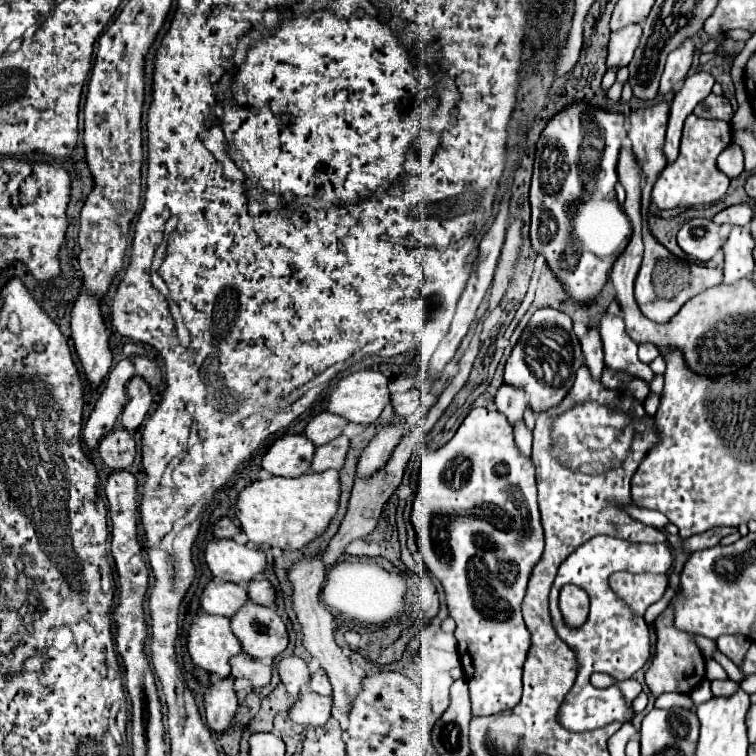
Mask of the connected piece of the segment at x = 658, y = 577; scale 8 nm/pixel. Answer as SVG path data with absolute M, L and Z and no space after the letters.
M615 572L609 577L612 589L640 615L666 591L666 574Z

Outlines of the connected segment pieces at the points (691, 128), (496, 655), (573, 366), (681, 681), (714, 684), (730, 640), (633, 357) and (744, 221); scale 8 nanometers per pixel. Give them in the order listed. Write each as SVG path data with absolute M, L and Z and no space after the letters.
M688 115L682 131L680 155L674 165L666 167L658 181L652 187L652 203L658 209L672 209L678 205L704 205L714 203L724 197L730 179L720 173L716 167L716 157L730 145L732 141L732 127L726 121L702 119L696 115Z
M474 407L448 443L438 449L422 447L420 487L412 507L412 525L422 565L442 583L448 613L456 621L454 635L470 687L472 715L494 715L512 709L522 696L524 659L531 645L520 607L528 577L544 549L544 529L536 503L534 463L516 447L506 415L496 409Z
M542 307L534 311L518 343L514 345L506 361L504 381L524 387L528 395L528 405L534 409L534 413L538 413L546 407L556 407L566 397L566 391L570 391L580 365L582 351L580 341L572 331L572 319L558 309Z
M668 607L656 617L656 655L652 659L650 669L646 671L646 685L652 691L654 697L666 693L666 691L674 691L674 693L690 693L692 689L696 689L704 679L706 679L706 661L702 651L698 649L698 645L694 643L694 633L688 631L680 631L674 627L674 609Z
M722 679L722 681L710 681L710 689L716 697L724 697L724 695L732 695L736 691L736 683L730 679Z
M720 635L716 639L716 643L718 643L718 649L726 657L730 657L736 665L742 663L742 655L746 655L746 651L750 647L750 641L746 637L742 637L742 635Z
M602 313L600 335L602 335L602 343L604 343L606 367L616 369L616 371L626 371L630 377L640 377L648 383L652 381L654 373L646 363L642 363L638 359L638 355L636 355L638 345L626 333L622 317Z
M740 203L740 205L732 205L724 211L720 211L716 217L714 217L714 223L718 225L724 225L724 223L730 223L730 225L738 225L738 227L744 227L750 223L754 211L748 203Z

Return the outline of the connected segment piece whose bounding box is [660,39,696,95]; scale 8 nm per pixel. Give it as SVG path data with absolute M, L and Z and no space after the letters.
M684 39L670 55L668 55L668 61L666 61L666 69L662 73L662 83L660 83L660 93L666 95L674 89L674 85L678 81L682 81L692 65L692 59L694 59L694 51L696 51L696 45L692 39Z

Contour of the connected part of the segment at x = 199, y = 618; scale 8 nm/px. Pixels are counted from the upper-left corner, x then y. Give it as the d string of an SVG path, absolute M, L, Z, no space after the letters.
M200 611L188 629L188 653L194 665L218 677L228 677L228 661L230 657L242 653L242 647L230 631L230 619Z

